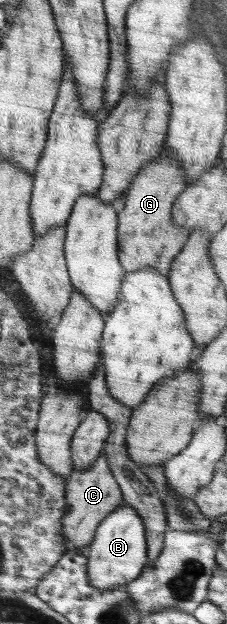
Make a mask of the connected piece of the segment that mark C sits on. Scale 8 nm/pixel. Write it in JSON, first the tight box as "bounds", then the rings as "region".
{"bounds":[62,450,124,551],"region":[[[103,450],[100,451],[94,465],[90,465],[88,469],[82,469],[78,472],[73,470],[70,473],[70,477],[67,478],[65,497],[66,505],[68,505],[68,512],[64,514],[62,519],[65,548],[69,551],[89,547],[100,522],[116,507],[124,503],[121,488],[112,475],[110,467],[108,467],[108,461],[106,461]]]}

